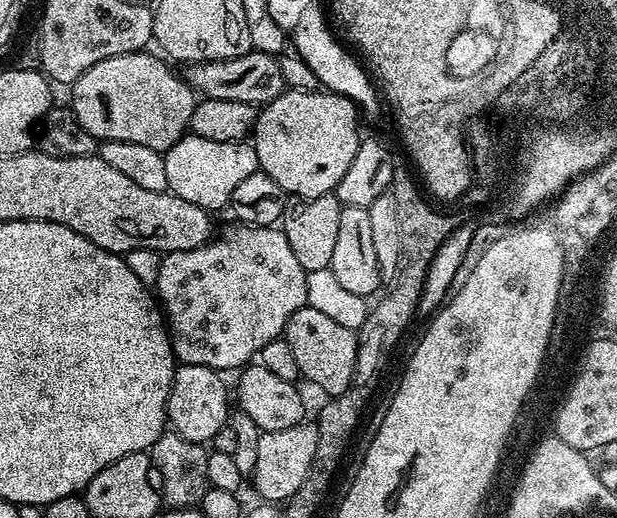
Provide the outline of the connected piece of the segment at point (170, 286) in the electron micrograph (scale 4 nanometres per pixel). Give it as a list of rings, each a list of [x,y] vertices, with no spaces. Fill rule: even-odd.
[[[231,223],[218,237],[219,234],[193,251],[162,254],[153,289],[165,314],[176,362],[220,371],[239,371],[252,359],[258,358],[265,343],[280,340],[291,316],[307,304],[308,273],[301,263],[297,263],[282,228]]]

